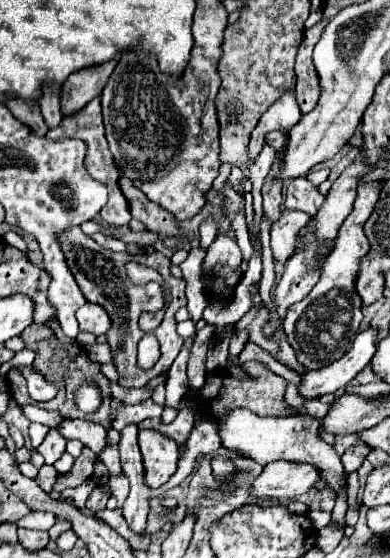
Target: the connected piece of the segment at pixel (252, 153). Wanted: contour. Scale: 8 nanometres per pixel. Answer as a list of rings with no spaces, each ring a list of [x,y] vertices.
[[[287,90],[259,120],[259,124],[255,126],[255,130],[251,132],[251,140],[249,140],[249,158],[247,164],[241,168],[243,176],[249,178],[251,166],[255,164],[257,156],[261,154],[261,142],[265,138],[267,132],[271,130],[285,130],[289,132],[301,118],[299,106],[295,100],[295,91]]]

